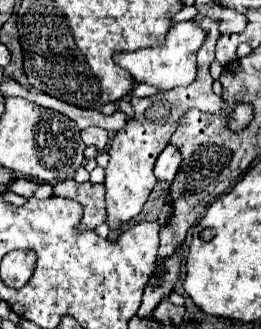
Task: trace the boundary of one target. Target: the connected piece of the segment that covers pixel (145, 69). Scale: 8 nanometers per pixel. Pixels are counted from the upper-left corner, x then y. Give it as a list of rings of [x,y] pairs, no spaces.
[[[179,22],[167,34],[167,42],[159,48],[143,48],[139,52],[123,52],[115,56],[115,62],[123,66],[137,82],[171,90],[177,86],[189,86],[197,78],[197,52],[203,46],[207,32],[195,22]]]

